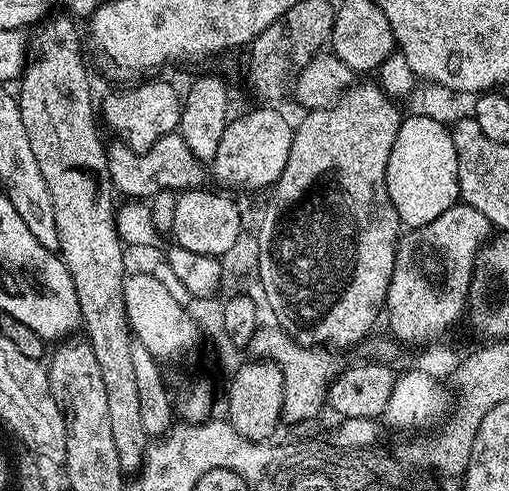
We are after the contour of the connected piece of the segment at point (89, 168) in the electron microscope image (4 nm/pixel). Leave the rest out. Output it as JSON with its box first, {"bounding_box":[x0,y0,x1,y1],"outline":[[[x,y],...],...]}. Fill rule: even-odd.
{"bounding_box":[17,16,149,475],"outline":[[[52,16],[34,30],[36,31],[35,38],[32,36],[29,41],[29,53],[34,60],[24,68],[21,74],[17,98],[22,122],[25,123],[30,146],[33,147],[33,155],[37,155],[37,167],[41,167],[41,175],[45,175],[45,183],[49,183],[49,191],[53,195],[53,215],[57,218],[57,239],[59,240],[58,252],[63,262],[67,264],[67,270],[73,279],[73,287],[77,291],[77,303],[83,316],[81,329],[82,332],[87,332],[85,340],[91,345],[93,354],[97,357],[97,363],[101,366],[101,379],[105,379],[105,396],[109,403],[109,424],[113,430],[113,443],[117,447],[117,460],[121,462],[124,474],[134,475],[142,469],[147,459],[149,438],[145,426],[141,423],[137,383],[133,379],[135,378],[133,336],[127,324],[126,307],[123,303],[125,246],[119,240],[119,233],[115,230],[116,194],[113,192],[109,175],[107,149],[102,139],[99,138],[97,105],[96,102],[95,105],[91,102],[91,81],[87,78],[87,69],[83,66],[82,55],[79,54],[79,37],[75,34],[74,25],[76,22],[70,16],[62,16],[55,18]]]}

